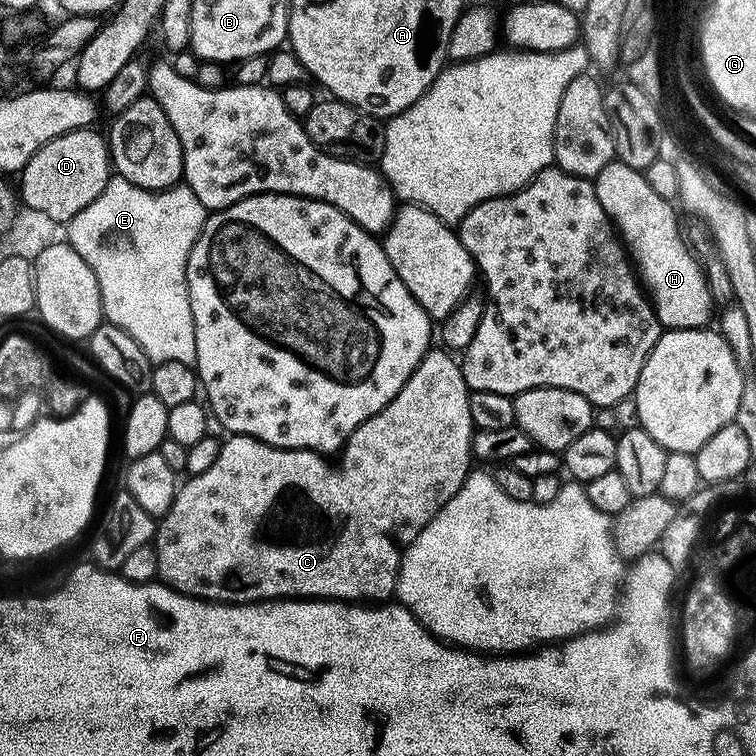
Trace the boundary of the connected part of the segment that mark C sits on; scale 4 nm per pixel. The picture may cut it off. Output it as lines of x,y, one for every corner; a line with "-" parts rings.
447,350
429,351
424,357
424,361
418,366
418,370
408,379
404,389
400,391
394,398
394,402
390,402
376,415
370,418
361,426
354,435
348,439
348,443
342,449
342,455
339,457
340,468
331,468
327,464
325,457
318,452
299,452
297,448
271,448
270,445
264,444
261,440
255,440
253,436
232,436
223,441
220,453
218,454
218,462
214,462
214,466
210,466
210,470
206,470
206,474
201,476
193,476
187,482
188,485
181,487
176,493
176,501
166,515
159,521
156,529
156,538
154,541
154,549
156,548
156,568
160,571
159,579
168,587
173,588
175,592
181,592
187,596
193,596
199,600
208,600
211,604
264,604
268,600
338,600
341,602
388,602
396,596
396,587
398,586
398,578
400,577
400,567
404,561
404,553
407,552
409,546
414,544
422,534
422,530
426,530
426,526
430,526
430,522
438,515
449,502
456,497
458,490
462,488
468,477
474,471
474,425
470,418
470,398
472,393
468,390
468,383
464,377
463,367
458,363
457,357

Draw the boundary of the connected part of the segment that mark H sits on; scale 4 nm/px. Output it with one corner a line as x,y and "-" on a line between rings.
619,162
606,166
594,181
598,202
602,202
638,269
661,329
674,332
707,329
712,320
712,292
708,289
708,280
680,233
675,210
648,178
645,173

